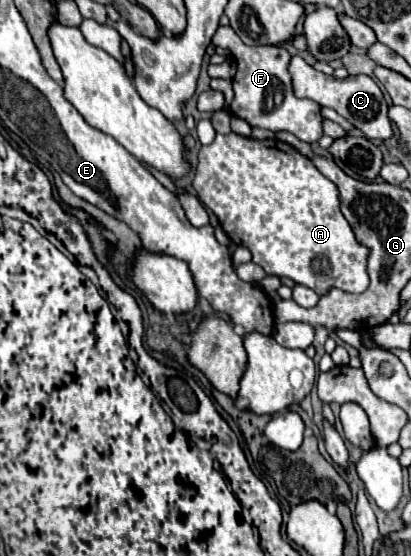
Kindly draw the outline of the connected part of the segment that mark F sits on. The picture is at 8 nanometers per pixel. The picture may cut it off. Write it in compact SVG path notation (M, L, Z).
M220 26L212 38L216 47L228 48L238 64L238 72L232 80L234 100L248 104L248 124L252 128L266 128L272 132L290 132L302 142L318 142L322 138L322 106L312 100L300 100L292 90L292 76L288 72L288 62L292 56L286 48L278 46L246 46L230 26Z

